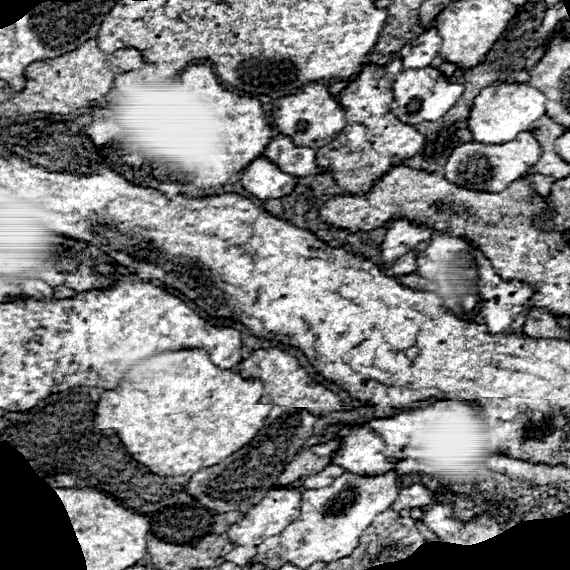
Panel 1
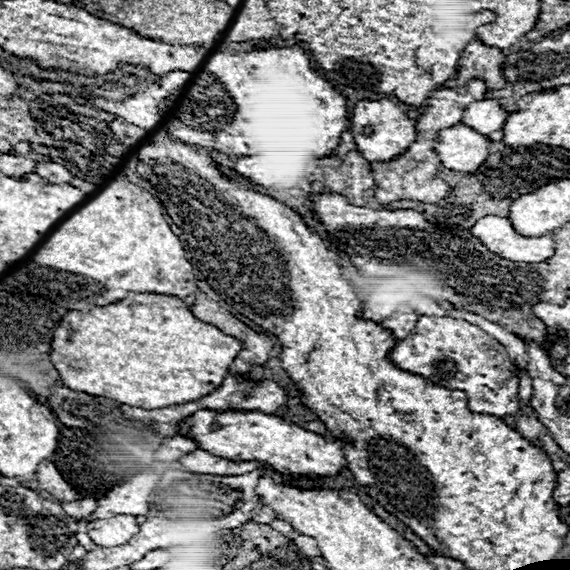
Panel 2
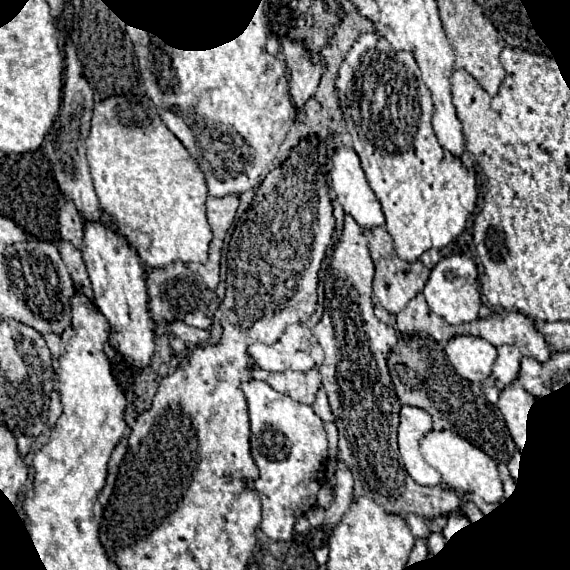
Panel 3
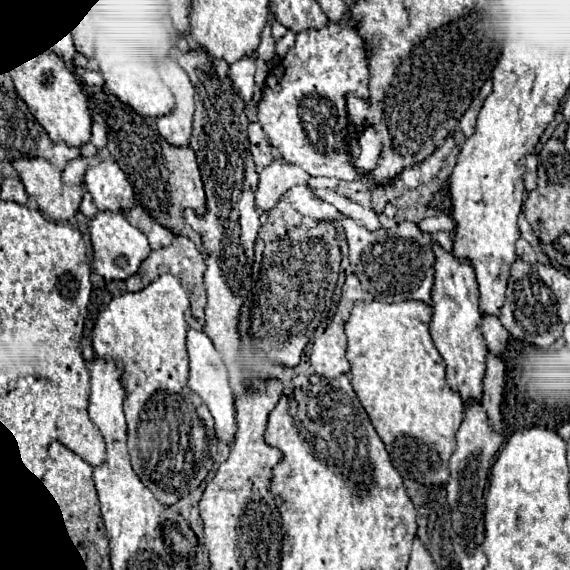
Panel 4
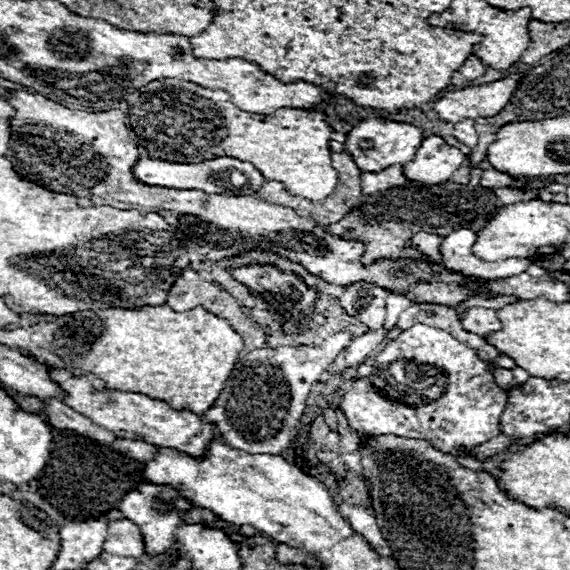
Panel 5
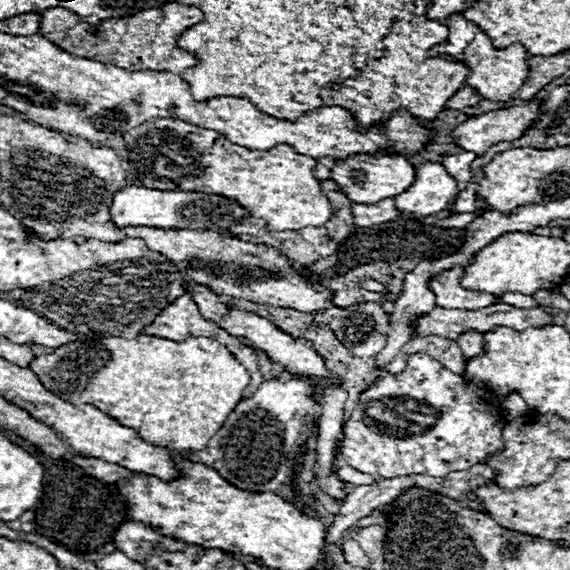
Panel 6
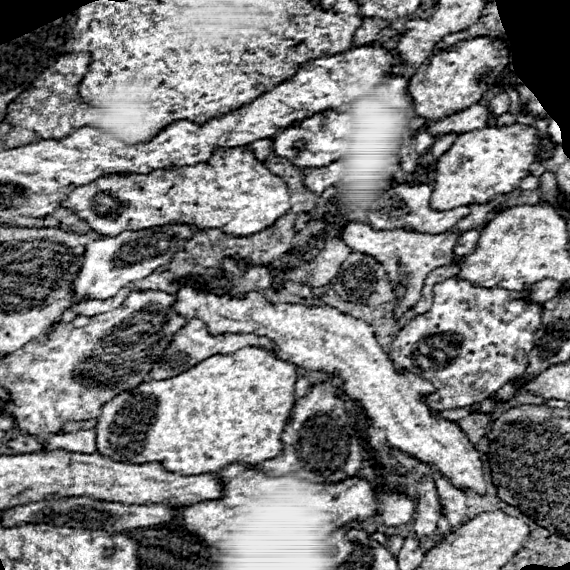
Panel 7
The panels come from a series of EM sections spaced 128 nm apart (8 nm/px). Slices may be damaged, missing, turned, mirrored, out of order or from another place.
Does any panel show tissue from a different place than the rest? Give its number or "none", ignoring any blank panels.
none

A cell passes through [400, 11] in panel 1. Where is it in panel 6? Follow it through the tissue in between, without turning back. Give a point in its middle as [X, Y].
[466, 99]

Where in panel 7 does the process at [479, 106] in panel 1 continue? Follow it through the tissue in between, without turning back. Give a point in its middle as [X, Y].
[484, 164]

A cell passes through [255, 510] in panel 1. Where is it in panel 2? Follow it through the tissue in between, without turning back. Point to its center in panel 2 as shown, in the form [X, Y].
[131, 498]

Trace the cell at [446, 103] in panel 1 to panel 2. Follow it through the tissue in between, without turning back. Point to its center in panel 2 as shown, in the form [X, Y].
[461, 149]

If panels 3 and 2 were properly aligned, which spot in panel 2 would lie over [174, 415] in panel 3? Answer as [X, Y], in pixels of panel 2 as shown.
[364, 441]

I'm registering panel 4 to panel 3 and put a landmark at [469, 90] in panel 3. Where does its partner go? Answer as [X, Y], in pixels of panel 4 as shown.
[79, 440]

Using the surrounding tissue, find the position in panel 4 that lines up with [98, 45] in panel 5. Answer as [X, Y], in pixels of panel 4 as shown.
[138, 551]

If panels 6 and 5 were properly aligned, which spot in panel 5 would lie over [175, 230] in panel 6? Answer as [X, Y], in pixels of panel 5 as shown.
[174, 196]

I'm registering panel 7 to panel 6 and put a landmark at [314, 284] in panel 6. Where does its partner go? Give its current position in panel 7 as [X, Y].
[312, 259]

